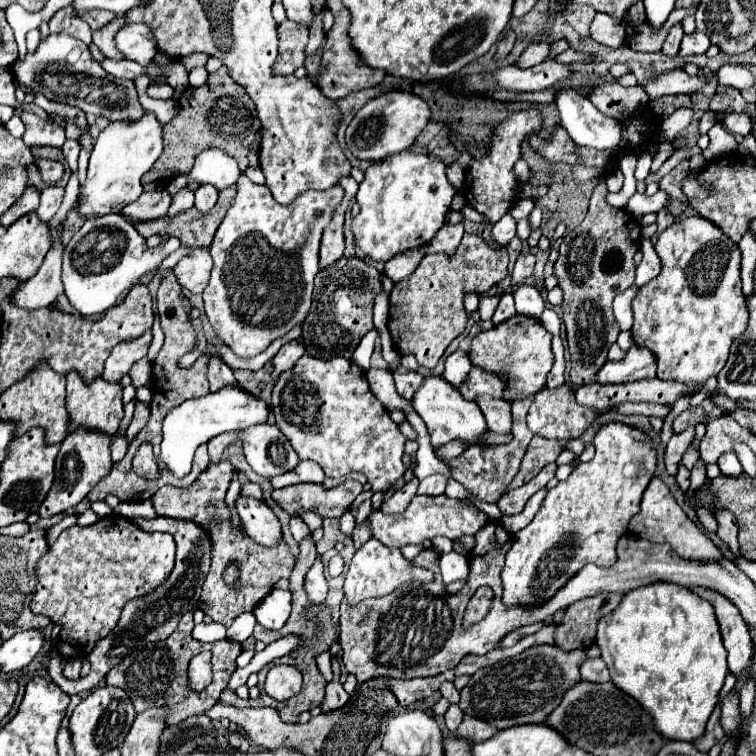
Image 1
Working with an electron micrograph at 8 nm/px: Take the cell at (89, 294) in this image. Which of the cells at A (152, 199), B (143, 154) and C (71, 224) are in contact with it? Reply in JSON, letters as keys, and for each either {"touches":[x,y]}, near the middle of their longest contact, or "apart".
{"A":{"touches":[126,219]},"B":{"touches":[102,216]},"C":{"touches":[75,233]}}

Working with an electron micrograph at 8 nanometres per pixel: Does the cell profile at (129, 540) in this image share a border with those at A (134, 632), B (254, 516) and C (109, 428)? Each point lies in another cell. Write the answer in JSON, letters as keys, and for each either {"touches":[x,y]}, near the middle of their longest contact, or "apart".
{"A":{"touches":[148,592]},"B":"apart","C":"apart"}

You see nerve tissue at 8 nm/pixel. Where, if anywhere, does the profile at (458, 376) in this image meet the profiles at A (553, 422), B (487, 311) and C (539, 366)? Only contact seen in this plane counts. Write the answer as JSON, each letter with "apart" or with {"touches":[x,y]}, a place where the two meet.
{"A":"apart","B":"apart","C":{"touches":[470,359]}}

